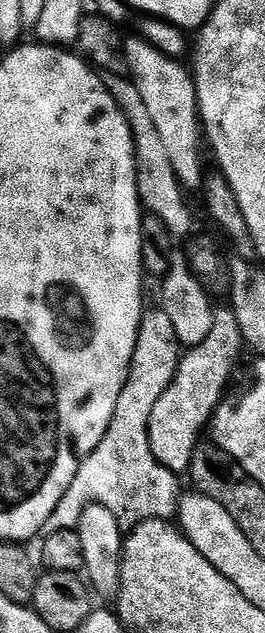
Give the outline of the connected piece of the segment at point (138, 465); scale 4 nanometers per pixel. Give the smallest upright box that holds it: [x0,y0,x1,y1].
[48,307,182,532]

